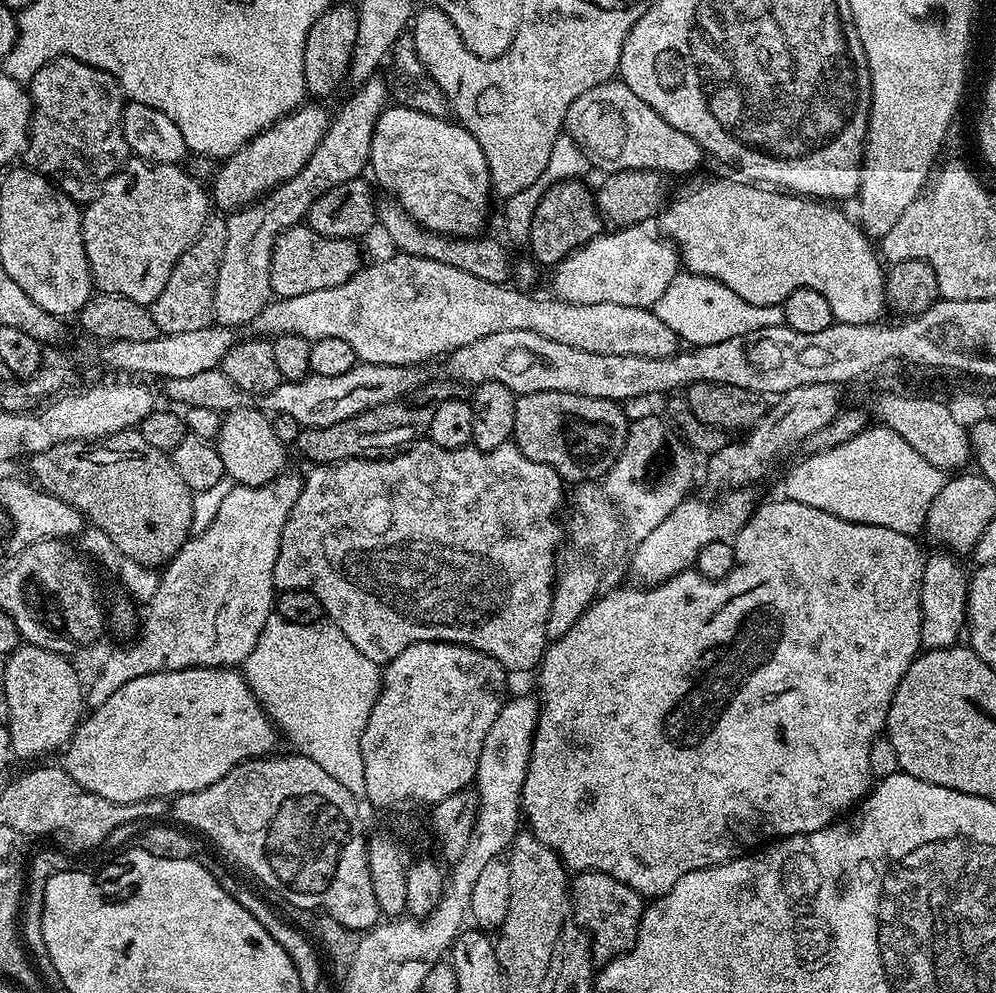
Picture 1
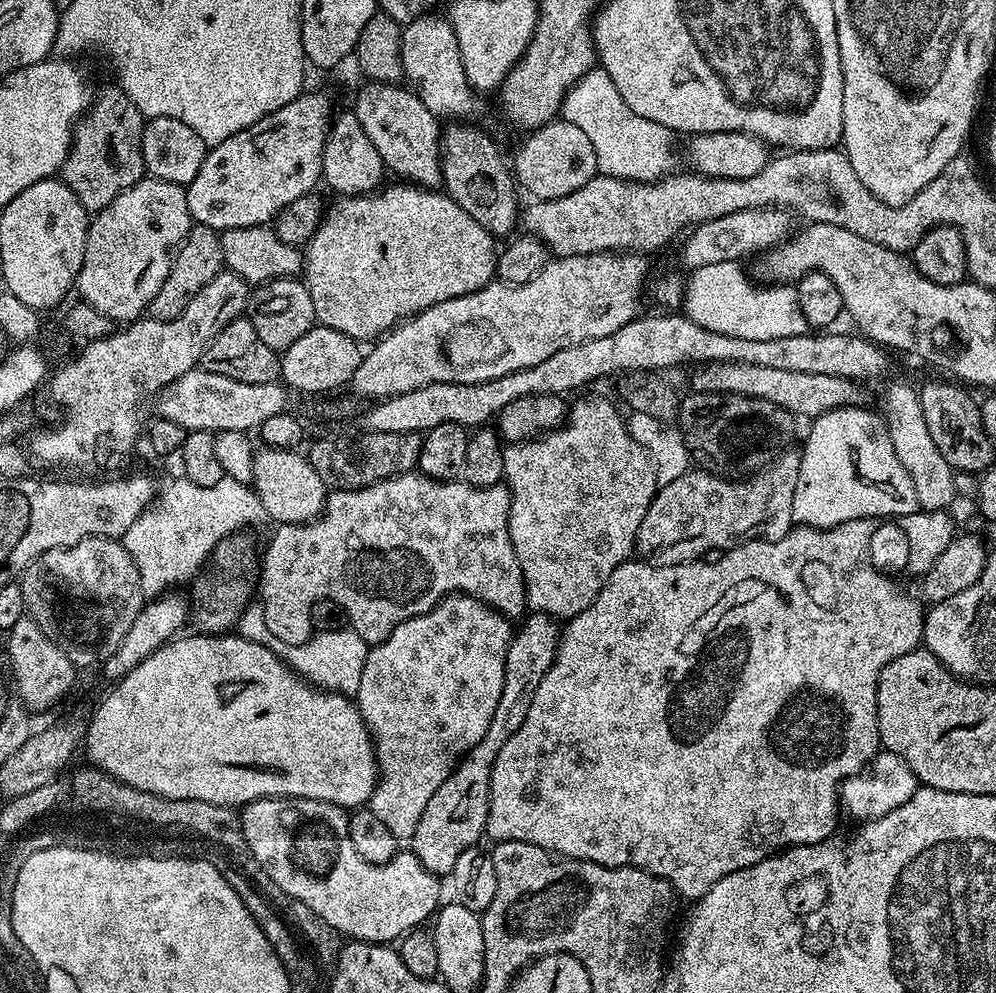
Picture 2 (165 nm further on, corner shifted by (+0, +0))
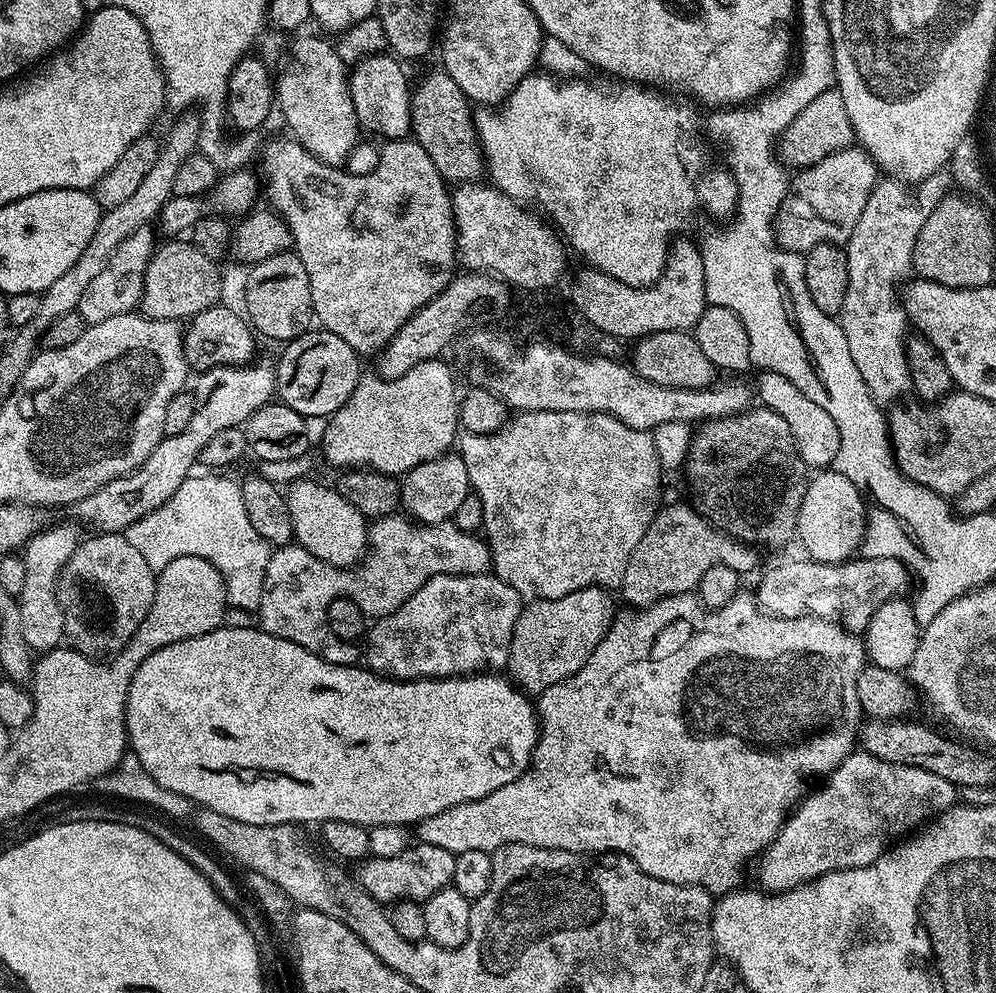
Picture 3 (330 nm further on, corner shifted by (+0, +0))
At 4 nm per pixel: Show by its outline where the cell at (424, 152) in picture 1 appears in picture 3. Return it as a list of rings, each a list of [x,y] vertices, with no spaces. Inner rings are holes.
[[[391,54],[368,56],[351,69],[348,78],[359,127],[373,128],[385,141],[405,139],[412,126],[410,80],[408,84],[400,67],[401,61]]]

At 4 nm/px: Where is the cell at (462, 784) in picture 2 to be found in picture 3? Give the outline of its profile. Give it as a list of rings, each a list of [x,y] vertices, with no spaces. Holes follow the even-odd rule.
[[[583,588],[562,598],[531,601],[521,611],[510,642],[506,672],[512,683],[529,694],[539,694],[582,670],[612,625],[612,596],[606,588]]]

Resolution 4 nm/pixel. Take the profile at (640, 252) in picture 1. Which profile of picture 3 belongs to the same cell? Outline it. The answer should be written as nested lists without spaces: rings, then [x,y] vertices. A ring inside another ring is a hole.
[[[859,146],[844,148],[838,154],[830,154],[830,158],[822,158],[822,162],[814,166],[797,171],[788,197],[776,213],[774,235],[777,245],[801,254],[807,254],[816,244],[847,245],[873,199],[876,175],[876,161]]]

